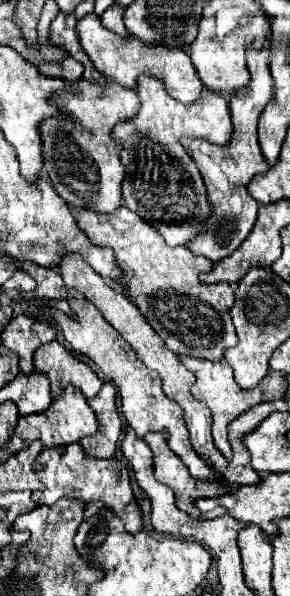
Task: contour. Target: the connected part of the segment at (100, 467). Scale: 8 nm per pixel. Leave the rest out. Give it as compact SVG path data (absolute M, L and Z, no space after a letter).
M78 442L74 446L58 446L58 448L44 446L42 452L38 454L38 458L34 460L34 474L40 478L40 482L46 488L42 492L42 496L48 496L48 502L44 502L44 504L52 504L54 500L58 500L62 496L82 498L86 502L100 500L122 518L122 522L130 534L140 532L142 512L132 494L130 470L120 460L116 460L116 458L102 460L102 458L88 456Z

